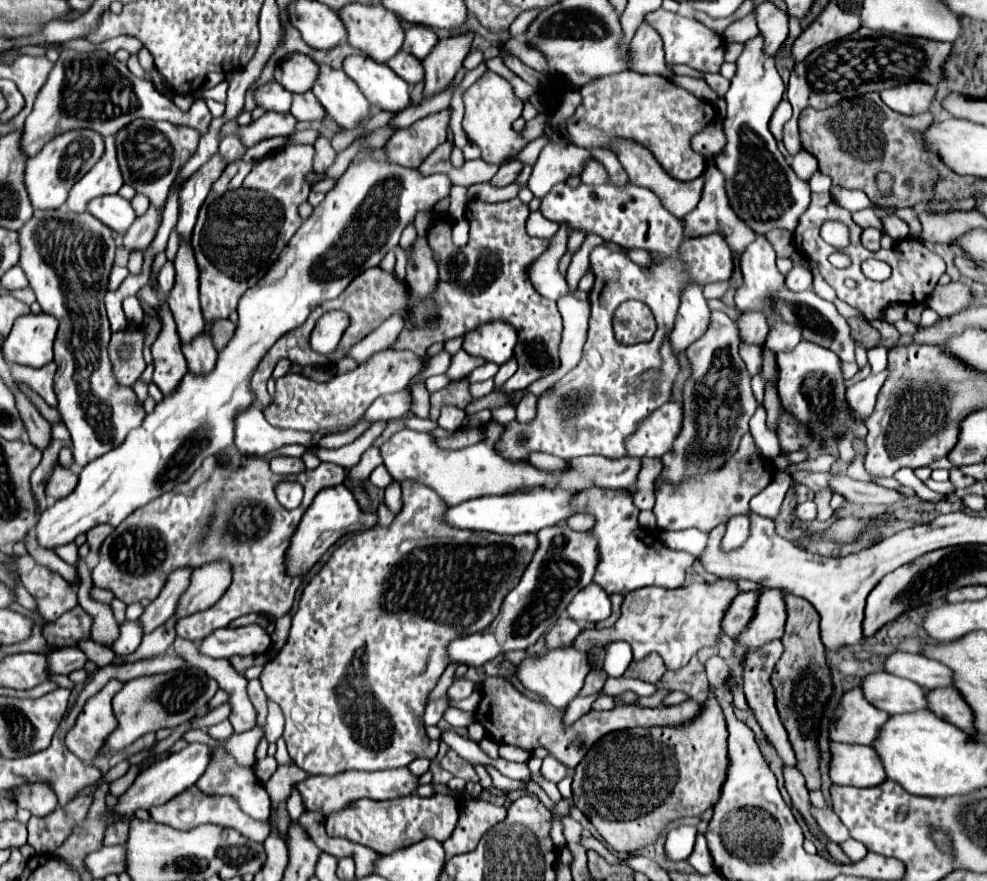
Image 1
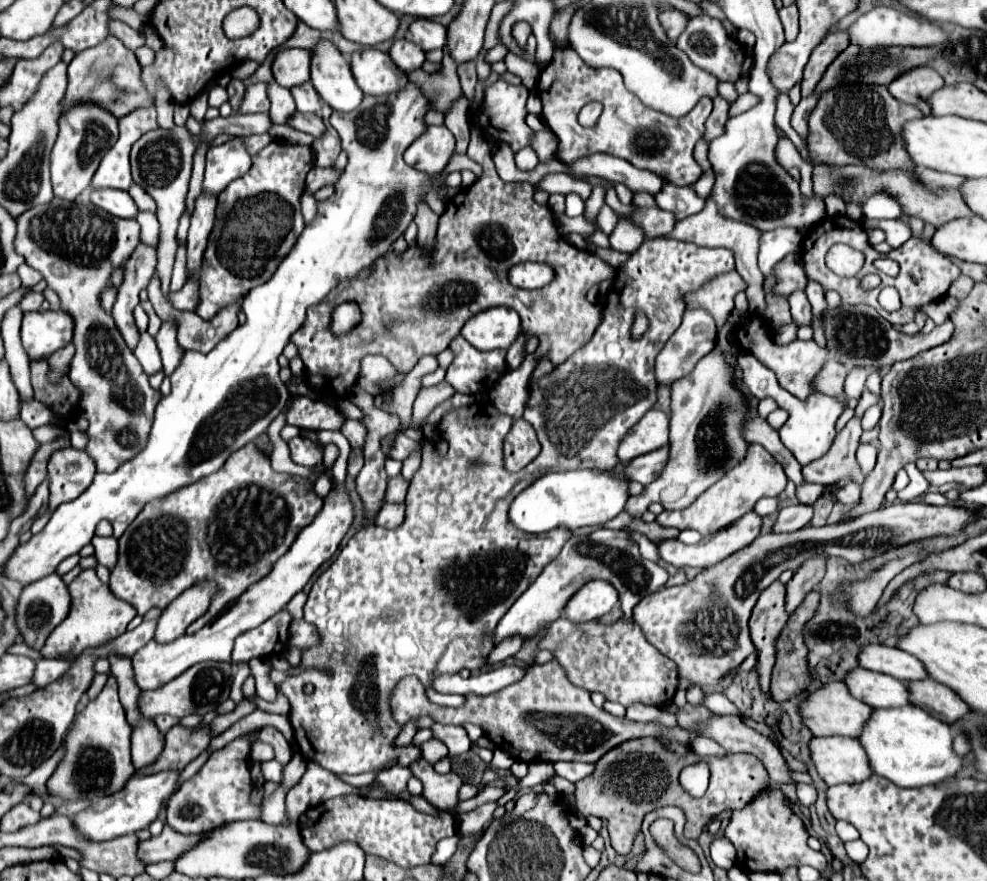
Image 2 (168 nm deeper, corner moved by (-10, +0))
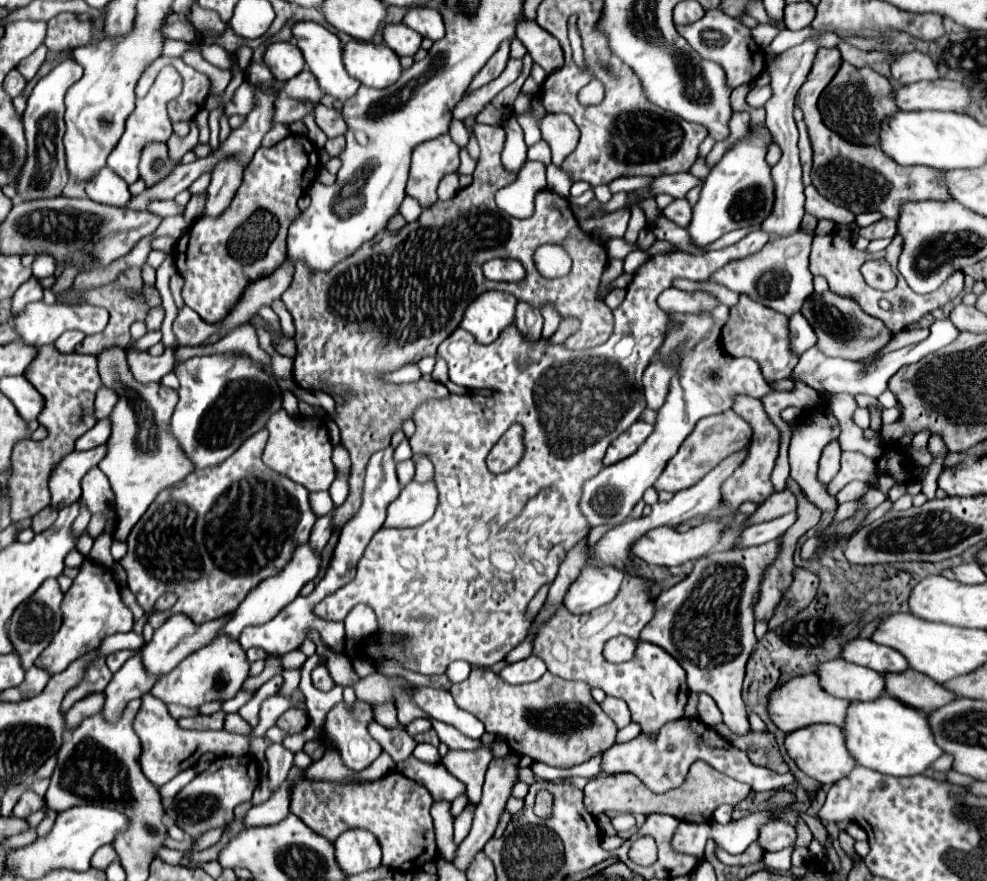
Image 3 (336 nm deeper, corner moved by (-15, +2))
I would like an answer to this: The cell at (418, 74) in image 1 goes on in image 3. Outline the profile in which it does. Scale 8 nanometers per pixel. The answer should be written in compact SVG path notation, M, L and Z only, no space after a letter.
M400 23L400 25L388 25L384 29L384 43L398 57L406 57L406 55L414 55L420 49L422 35L416 33L414 29L410 29L410 27L406 27L404 23Z

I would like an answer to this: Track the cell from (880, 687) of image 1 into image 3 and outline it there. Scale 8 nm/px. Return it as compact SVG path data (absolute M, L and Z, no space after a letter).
M844 659L822 663L818 677L824 691L848 701L874 701L886 695L884 675Z

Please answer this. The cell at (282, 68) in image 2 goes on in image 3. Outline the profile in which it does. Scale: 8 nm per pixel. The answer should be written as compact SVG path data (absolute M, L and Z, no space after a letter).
M272 43L264 53L264 63L278 81L296 77L304 67L304 55L296 43Z

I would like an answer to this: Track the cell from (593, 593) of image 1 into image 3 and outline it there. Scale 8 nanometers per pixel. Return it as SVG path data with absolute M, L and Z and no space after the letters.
M584 567L566 593L566 609L574 615L584 615L608 605L618 595L622 577L624 573L616 567Z

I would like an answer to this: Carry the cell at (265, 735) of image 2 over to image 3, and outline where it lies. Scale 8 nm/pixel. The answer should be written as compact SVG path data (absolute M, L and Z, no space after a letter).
M270 743L270 747L266 749L266 761L270 765L270 785L272 789L276 789L288 777L288 771L294 765L294 753L282 743Z

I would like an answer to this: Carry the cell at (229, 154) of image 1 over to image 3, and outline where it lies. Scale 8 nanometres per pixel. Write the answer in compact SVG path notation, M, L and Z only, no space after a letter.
M274 125L274 127L264 135L264 139L262 139L262 147L270 147L270 145L278 143L280 139L288 137L288 133L290 133L288 125Z

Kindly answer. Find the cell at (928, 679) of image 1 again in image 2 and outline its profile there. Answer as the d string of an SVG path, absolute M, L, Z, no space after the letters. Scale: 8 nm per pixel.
M867 645L861 649L857 661L859 661L859 667L863 669L885 673L885 675L897 677L899 681L913 681L913 679L929 677L923 665L913 655L897 647Z

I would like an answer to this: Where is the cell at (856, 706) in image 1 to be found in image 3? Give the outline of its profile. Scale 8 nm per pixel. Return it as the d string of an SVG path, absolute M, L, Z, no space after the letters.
M802 675L802 677L790 679L780 689L772 691L770 701L768 701L768 713L770 713L772 721L776 723L776 727L780 727L786 733L802 729L802 727L810 727L810 725L820 725L820 723L844 727L848 707L850 707L848 699L828 695L828 691L824 691L820 687L818 675Z

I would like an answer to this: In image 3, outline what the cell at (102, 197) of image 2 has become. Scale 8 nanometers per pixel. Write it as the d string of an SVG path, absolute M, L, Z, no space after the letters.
M108 167L100 169L98 175L94 175L86 183L86 195L96 203L114 205L114 207L126 207L128 201L132 199L124 179L120 179Z

